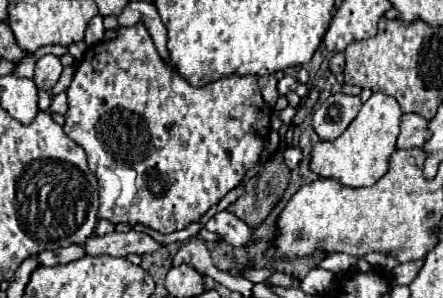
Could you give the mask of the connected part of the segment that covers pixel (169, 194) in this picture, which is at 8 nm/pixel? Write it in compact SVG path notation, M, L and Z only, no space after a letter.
M137 23L133 27L121 27L119 35L111 41L101 41L93 47L89 47L83 55L81 65L75 71L75 77L67 89L67 97L69 97L69 109L65 113L65 125L63 131L85 149L87 159L89 159L89 169L95 173L97 181L99 181L99 219L107 219L113 225L117 223L143 223L145 227L159 231L159 233L173 233L179 231L183 227L187 227L193 221L199 221L209 207L217 205L233 187L239 185L239 181L243 179L243 175L255 167L255 163L259 161L259 155L265 147L265 139L269 135L269 127L271 127L271 107L263 101L261 91L257 87L257 79L247 75L247 77L239 77L239 75L231 75L227 79L221 81L213 81L205 87L193 87L189 85L181 75L177 75L157 53L151 35L147 33L145 25Z

